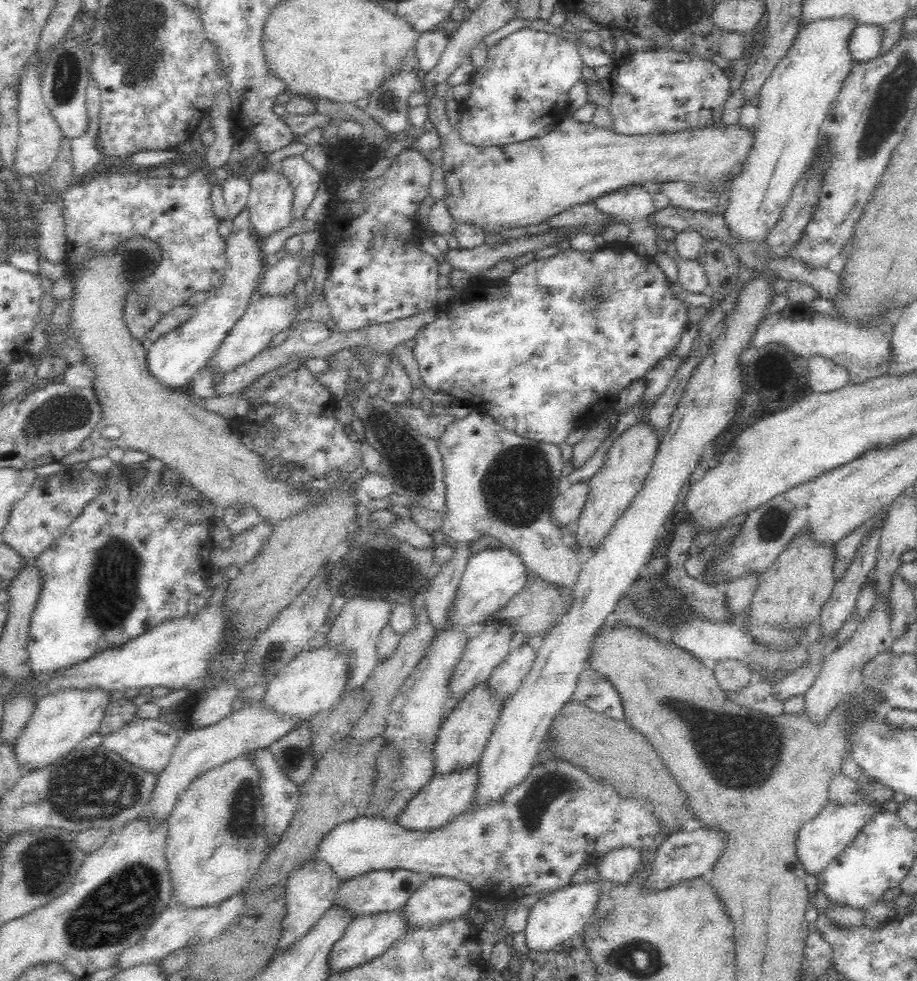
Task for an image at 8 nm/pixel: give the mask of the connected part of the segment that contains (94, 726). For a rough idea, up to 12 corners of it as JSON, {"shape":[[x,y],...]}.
{"shape":[[65,687],[41,696],[14,748],[23,771],[97,732],[112,693]]}

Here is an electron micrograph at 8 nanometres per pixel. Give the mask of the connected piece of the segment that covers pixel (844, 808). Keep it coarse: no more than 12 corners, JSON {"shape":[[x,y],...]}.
{"shape":[[864,772],[858,802],[826,802],[800,829],[810,875],[840,854],[898,792]]}

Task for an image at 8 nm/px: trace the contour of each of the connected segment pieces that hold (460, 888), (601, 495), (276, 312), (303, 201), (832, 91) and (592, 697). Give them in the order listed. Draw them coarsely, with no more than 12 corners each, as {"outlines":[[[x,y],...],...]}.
{"outlines":[[[432,875],[405,906],[412,927],[458,918],[471,882]],[[636,422],[586,482],[571,542],[602,542],[642,488],[662,430]],[[260,297],[204,367],[234,373],[294,324],[295,299]],[[300,155],[279,168],[293,191],[288,222],[298,222],[320,174]],[[856,14],[804,21],[762,84],[724,218],[764,241],[856,62]],[[591,665],[571,699],[627,721],[619,688]]]}

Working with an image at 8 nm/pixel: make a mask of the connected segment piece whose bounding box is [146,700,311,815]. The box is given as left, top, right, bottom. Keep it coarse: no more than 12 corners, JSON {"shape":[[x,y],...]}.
{"shape":[[263,700],[191,729],[147,814],[170,815],[201,771],[266,750],[309,724]]}

